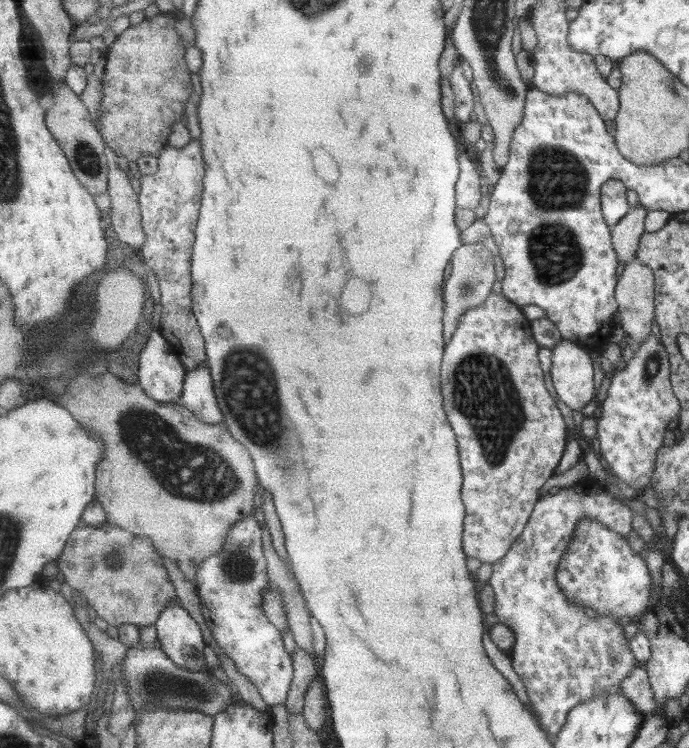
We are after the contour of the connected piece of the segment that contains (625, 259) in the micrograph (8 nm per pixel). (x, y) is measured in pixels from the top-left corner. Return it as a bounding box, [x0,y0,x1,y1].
[610,205,647,265]

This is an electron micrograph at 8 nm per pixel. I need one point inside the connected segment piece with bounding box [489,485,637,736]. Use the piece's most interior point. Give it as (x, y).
(564, 654)

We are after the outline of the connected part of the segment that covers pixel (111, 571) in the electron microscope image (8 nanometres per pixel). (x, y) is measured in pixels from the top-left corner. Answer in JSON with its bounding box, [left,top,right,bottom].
[57,499,178,626]

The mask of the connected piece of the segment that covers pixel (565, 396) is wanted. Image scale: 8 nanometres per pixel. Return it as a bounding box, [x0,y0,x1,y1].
[547,338,593,411]

